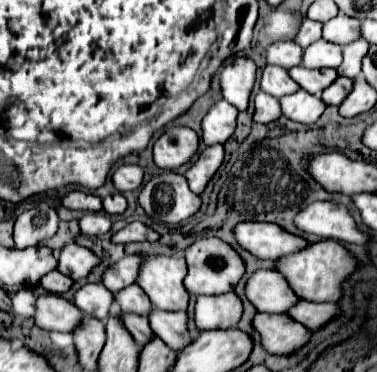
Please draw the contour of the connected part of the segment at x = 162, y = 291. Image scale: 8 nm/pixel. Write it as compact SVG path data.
M144 255L138 285L150 297L152 305L162 311L186 311L190 293L184 287L186 261L166 255Z

